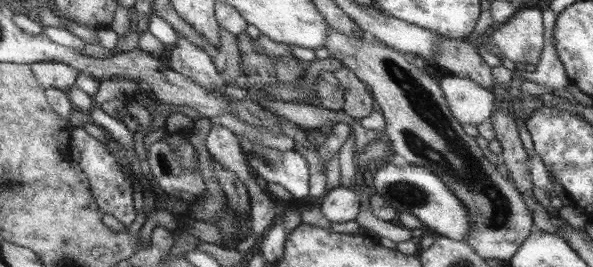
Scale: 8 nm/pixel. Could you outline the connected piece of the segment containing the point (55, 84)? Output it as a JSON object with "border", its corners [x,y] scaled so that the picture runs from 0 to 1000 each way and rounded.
{"border":[[[69,232],[54,240],[52,251],[57,255],[57,281],[64,288],[66,311],[74,330],[106,341],[113,341],[126,318],[135,273],[113,240],[96,232]]]}

